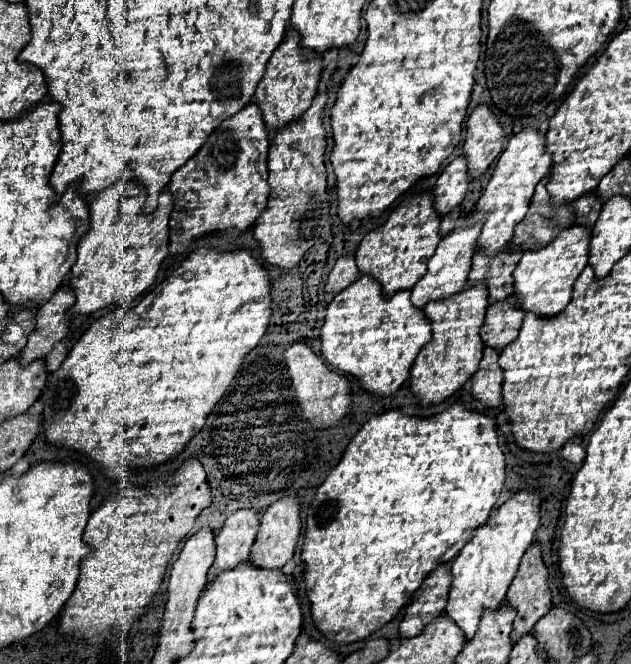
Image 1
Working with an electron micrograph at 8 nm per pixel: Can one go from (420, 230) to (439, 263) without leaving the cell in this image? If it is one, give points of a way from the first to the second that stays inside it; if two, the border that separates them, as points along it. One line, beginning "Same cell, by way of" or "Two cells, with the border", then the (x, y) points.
Two cells, with the border (410, 291), (415, 286), (415, 283), (425, 276), (427, 263), (435, 254), (442, 238)

